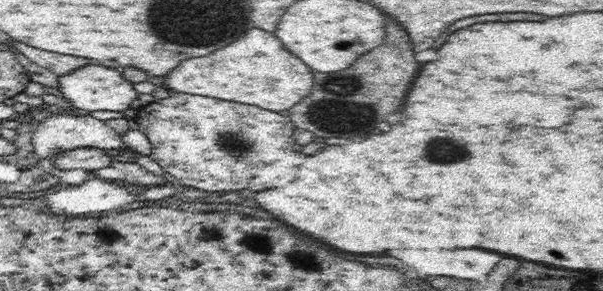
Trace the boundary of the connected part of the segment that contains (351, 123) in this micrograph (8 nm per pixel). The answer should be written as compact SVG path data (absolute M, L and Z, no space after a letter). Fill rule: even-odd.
M386 16L386 36L381 46L363 54L345 70L327 74L313 72L312 92L289 108L288 115L296 128L309 130L314 137L349 138L353 142L381 132L377 124L397 112L413 84L411 76L419 72L419 64L413 60L415 53L410 36L396 20L387 18L390 16Z

